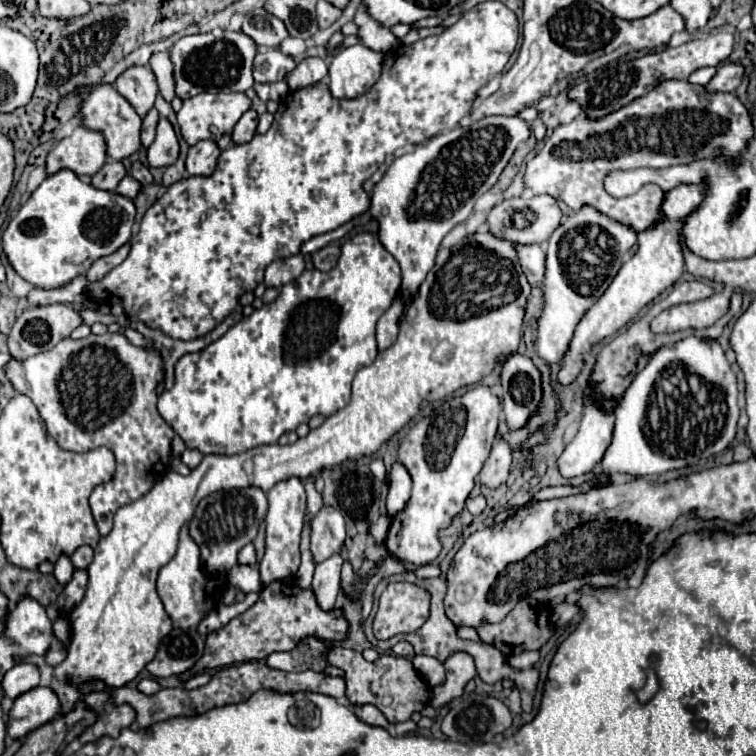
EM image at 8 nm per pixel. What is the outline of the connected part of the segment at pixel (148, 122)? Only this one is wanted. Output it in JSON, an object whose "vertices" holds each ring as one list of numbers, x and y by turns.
{"vertices":[[152,107,148,115,142,119,142,145,144,147,150,147,150,143,154,141,156,125,158,125,158,111]]}

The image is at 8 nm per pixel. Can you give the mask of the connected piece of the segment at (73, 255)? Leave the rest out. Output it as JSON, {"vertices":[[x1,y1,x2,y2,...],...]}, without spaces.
{"vertices":[[62,169,54,175,48,175,36,191,28,197,28,201,18,209,16,217,10,219,8,227,2,233,2,249,10,261,10,265,16,269,20,277,30,281,36,287,42,289,54,289,62,287,68,281,72,281,76,275,86,273,90,265,104,257,114,253,118,247,122,247,130,239,130,229,134,223,136,207,130,197,110,193,96,189,90,183,84,183,74,171]]}

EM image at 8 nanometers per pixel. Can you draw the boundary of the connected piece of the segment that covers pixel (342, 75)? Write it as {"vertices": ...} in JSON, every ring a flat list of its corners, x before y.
{"vertices":[[362,43,342,49,330,63,330,93,336,99,364,95,380,77,382,53]]}

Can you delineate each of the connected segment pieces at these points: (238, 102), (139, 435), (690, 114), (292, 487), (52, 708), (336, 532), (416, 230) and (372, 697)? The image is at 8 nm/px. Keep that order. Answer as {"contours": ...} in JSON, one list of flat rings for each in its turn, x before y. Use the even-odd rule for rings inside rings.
{"contours":[[[202,93,182,101,182,109,178,111,178,125,182,137,188,145,194,145,200,139,218,141,224,133,232,133,238,119,250,109,252,101,244,93]],[[104,333,104,335,88,335,86,339,62,339,54,349,38,353,34,357,28,357,26,361,10,359,6,365,6,377,14,385,16,391,22,391,32,399,32,403,38,407,40,417,46,423,48,435,66,451,84,453,90,449,96,449,100,445,108,447,116,457,116,473,108,483,102,483,94,487,88,503,96,521,96,527,100,531,100,537,106,537,112,529,112,517,122,507,128,505,170,471,172,465,172,451,170,443,176,435,174,429,160,417,156,411,156,387,162,381,164,363,156,349,146,347,134,347,124,333]],[[662,81,654,91,646,93,642,99,634,99,626,107,614,111,614,115,604,115,602,119,586,119,586,113,578,115,572,123,560,125,552,137,544,141,544,147,536,153,526,167,526,187,534,193,548,193,564,201,570,209,580,209,590,203,608,217,632,227,634,231,646,231,652,225,662,221,662,201,664,191,658,185,644,185,638,193,622,199,614,199,604,189,604,177,616,169,638,169,638,167,672,167,682,163,692,163,694,159,716,159,718,155,726,157,726,163,738,163,746,143,754,135,752,117,744,103,734,93,712,93,704,85,692,85,690,81]],[[286,479,276,483,268,491,268,515,266,515,266,555,259,562,259,574,262,585,268,585,278,579,292,577,300,567,300,531,304,527,306,511,306,491,300,479]],[[34,687,14,699,12,709,8,711,6,721,6,733,12,739,22,739,34,727,40,727,42,723,48,723,60,713,58,697,50,687]],[[322,507,312,519,312,553,316,563,322,563,330,555,338,553,344,539,346,529,342,513,334,507]],[[492,115,470,127,456,127,448,133,436,135,426,145,420,145,414,153,394,159,382,181,376,183,372,191,372,207,368,213,340,225,334,231,308,239,300,253,314,253,324,245,342,239,358,225,378,221,378,237,402,269,402,297,410,297,416,293,426,273,434,267,434,259,444,235,470,215,474,201,482,193,494,187,518,145,528,137,530,125,516,115]],[[334,645,328,651,328,663,346,671,346,697,350,703,358,703,358,705,372,703,386,715,390,723,408,721,410,715,414,711,422,711,422,707,430,699,432,689,422,681,418,671,414,671,412,659,381,654,378,661,370,663,360,652],[386,697,392,697,392,703,384,703]]]}

